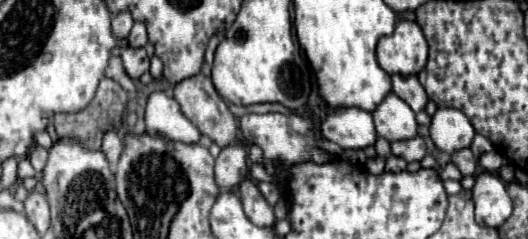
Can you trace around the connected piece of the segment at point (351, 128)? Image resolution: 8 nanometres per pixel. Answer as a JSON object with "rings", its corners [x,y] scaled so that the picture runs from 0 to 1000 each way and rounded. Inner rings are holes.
{"rings":[[[648,452],[625,469],[614,510],[606,510],[606,561],[625,594],[644,603],[648,619],[693,619],[708,603],[712,544],[705,477],[682,452]]]}

